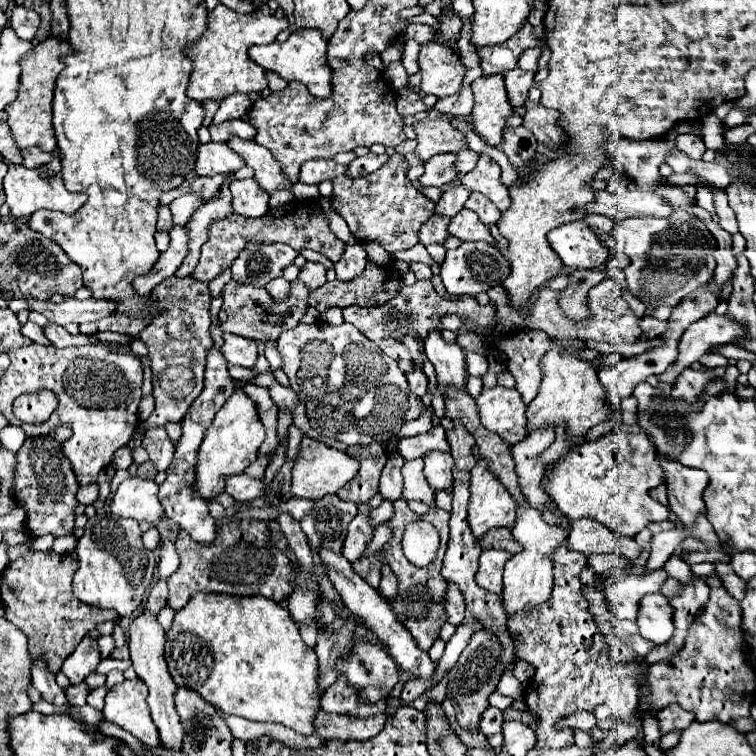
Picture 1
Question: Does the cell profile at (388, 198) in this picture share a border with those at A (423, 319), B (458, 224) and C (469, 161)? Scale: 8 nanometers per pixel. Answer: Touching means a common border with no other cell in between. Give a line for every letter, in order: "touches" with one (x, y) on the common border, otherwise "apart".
A: apart
B: apart
C: apart

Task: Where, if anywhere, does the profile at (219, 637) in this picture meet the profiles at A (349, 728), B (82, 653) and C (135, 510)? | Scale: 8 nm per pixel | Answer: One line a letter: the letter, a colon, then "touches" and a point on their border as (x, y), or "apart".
A: touches (314, 721)
B: apart
C: apart

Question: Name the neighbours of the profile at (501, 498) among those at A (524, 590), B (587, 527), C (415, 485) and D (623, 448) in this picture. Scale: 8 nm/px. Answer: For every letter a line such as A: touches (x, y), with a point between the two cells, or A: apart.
A: touches (516, 517)
B: apart
C: apart
D: apart

